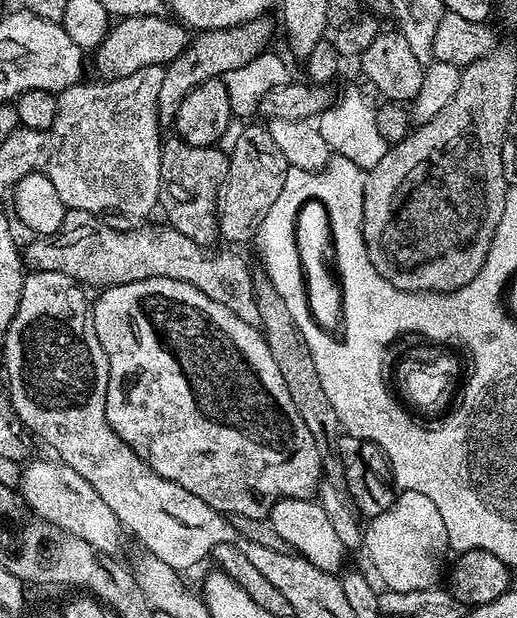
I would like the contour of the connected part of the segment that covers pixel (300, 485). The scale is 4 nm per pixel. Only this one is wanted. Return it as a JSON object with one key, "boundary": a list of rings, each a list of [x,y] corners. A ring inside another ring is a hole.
{"boundary":[[[147,278],[139,282],[115,284],[106,287],[98,296],[101,297],[94,299],[91,307],[95,334],[109,363],[107,422],[115,430],[115,434],[119,434],[119,438],[123,438],[123,442],[127,442],[127,446],[135,450],[137,456],[144,457],[153,473],[183,486],[183,490],[191,490],[195,498],[203,498],[207,506],[229,518],[246,516],[263,520],[268,517],[276,500],[308,500],[318,491],[323,473],[315,438],[311,438],[311,430],[307,430],[303,418],[299,418],[295,405],[291,403],[291,394],[287,394],[287,386],[283,386],[283,374],[279,374],[279,365],[271,354],[271,346],[267,346],[258,325],[243,322],[243,318],[231,314],[227,306],[221,306],[219,302],[207,298],[207,294],[195,290],[195,286],[179,282],[175,278]]]}

